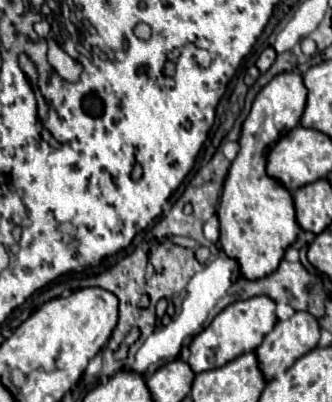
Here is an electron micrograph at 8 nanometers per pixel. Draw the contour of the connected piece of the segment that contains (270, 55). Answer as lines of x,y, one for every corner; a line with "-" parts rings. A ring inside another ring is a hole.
268,46
262,54
260,54
260,58
258,58
258,62
256,62
256,66
258,66
258,70
260,72
266,72
270,66
272,66
272,62
276,60
276,52
274,52
274,48
272,46

